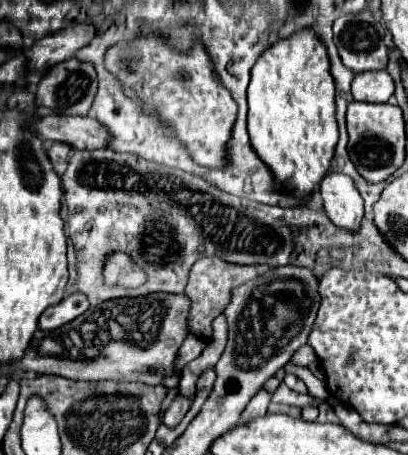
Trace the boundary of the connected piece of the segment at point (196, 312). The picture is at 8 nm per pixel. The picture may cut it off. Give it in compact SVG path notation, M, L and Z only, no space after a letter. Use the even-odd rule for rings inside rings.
M205 257L201 261L195 261L191 275L189 275L189 283L185 289L185 295L189 295L191 299L191 313L189 313L189 327L195 335L199 335L201 339L211 339L211 321L221 315L225 311L225 305L229 303L231 291L237 285L243 285L245 281L259 277L261 273L265 273L269 267L267 265L229 265L227 261L221 261L219 257Z

